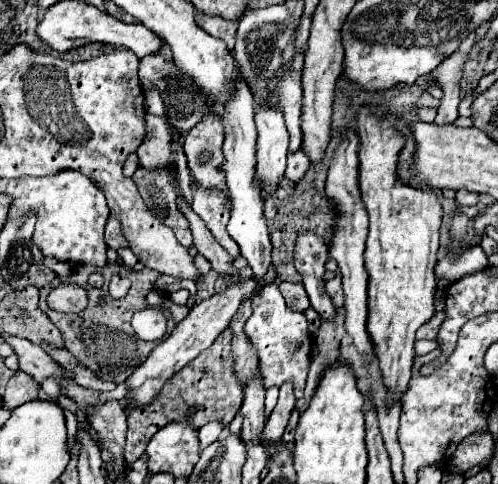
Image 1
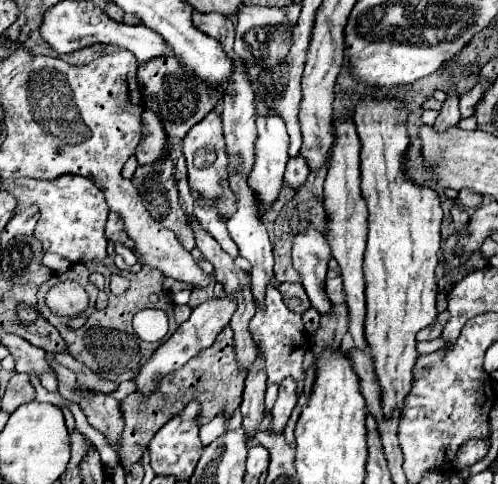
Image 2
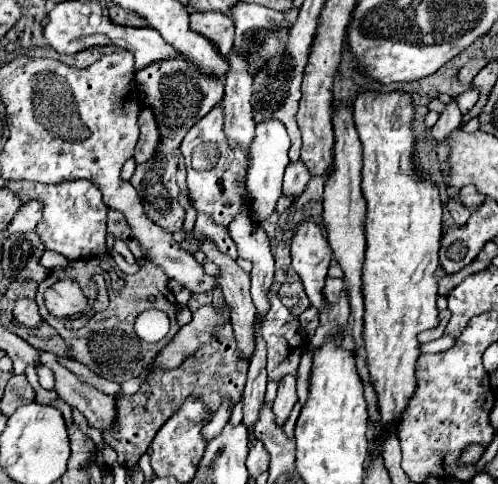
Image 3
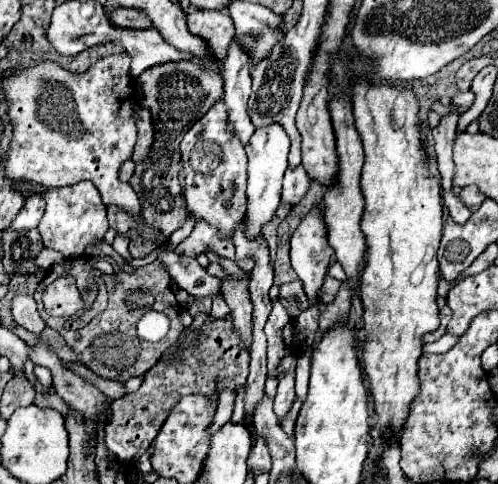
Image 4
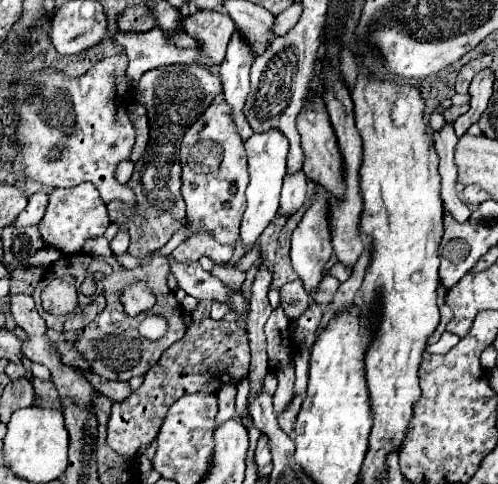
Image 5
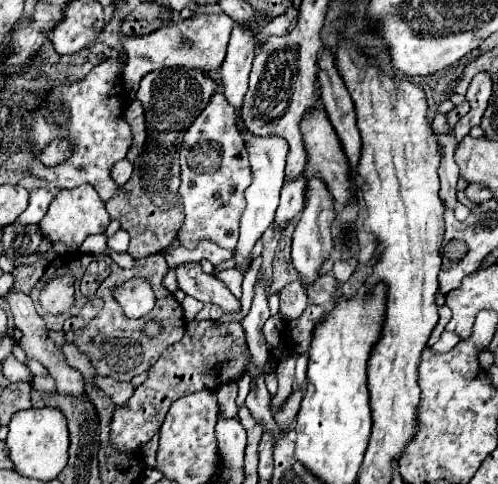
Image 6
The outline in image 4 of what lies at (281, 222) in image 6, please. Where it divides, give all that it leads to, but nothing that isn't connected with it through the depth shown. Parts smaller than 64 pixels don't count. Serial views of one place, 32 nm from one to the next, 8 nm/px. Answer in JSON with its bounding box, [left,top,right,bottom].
[282,168,310,208]

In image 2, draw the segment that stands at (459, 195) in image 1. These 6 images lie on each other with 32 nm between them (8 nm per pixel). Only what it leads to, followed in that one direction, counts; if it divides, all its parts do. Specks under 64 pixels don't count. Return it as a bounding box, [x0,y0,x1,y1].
[458,188,482,208]

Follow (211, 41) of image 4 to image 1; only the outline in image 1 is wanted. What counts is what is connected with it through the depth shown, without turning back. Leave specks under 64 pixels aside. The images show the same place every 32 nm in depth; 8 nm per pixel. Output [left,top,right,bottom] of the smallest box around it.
[195,12,236,52]

